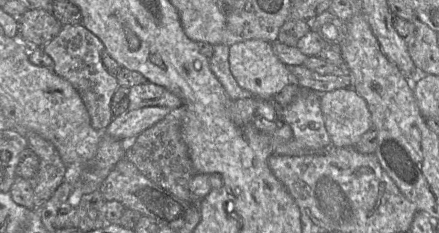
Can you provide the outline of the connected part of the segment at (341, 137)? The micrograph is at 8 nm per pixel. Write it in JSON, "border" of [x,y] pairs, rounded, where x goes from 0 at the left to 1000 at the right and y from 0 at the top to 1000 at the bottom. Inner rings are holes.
{"border":[[[777,378],[731,408],[731,472],[763,631],[806,631],[850,536],[834,429],[804,378]]]}

